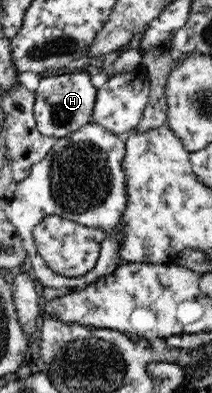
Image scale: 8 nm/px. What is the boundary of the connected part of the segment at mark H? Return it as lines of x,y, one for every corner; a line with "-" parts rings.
92,71
41,77
34,92
34,118
38,130
55,140
67,137
92,122
98,89
91,83

